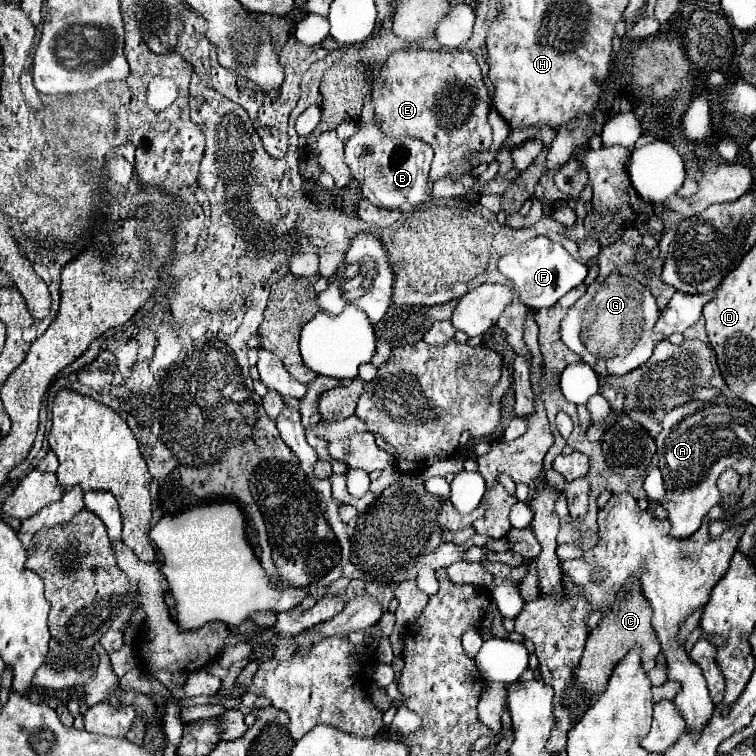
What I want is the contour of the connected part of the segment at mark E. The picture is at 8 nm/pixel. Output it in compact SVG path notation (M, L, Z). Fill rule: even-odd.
M401 49L387 57L385 65L379 71L379 77L373 83L373 103L375 117L383 133L387 135L409 135L425 141L433 147L433 179L461 175L461 165L465 155L473 151L487 151L491 147L491 125L487 123L489 113L489 93L483 85L481 69L473 53L465 49L451 51L427 51L427 49Z

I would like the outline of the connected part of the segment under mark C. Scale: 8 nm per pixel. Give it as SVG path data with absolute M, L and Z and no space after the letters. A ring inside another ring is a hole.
M631 579L631 585L627 585L627 589L617 595L615 607L603 615L603 619L599 621L599 625L595 629L591 629L589 639L585 643L585 651L583 651L579 667L575 669L575 677L587 689L587 693L597 697L605 689L613 667L635 645L641 647L643 669L651 671L655 667L655 657L659 655L661 647L659 647L659 639L657 639L657 629L651 623L651 615L653 615L653 611L651 611L649 601L643 597L639 583L635 579Z

